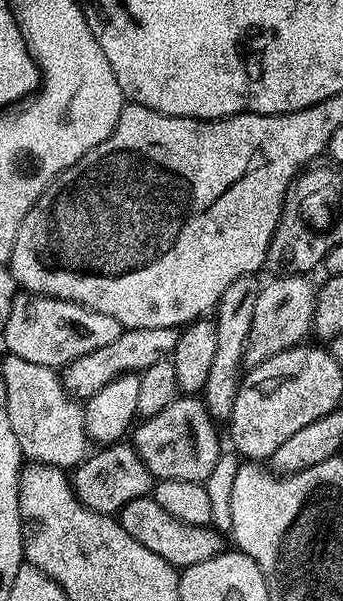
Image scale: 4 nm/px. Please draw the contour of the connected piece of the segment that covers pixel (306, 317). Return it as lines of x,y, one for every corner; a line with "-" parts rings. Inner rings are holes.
286,273
276,274
276,279
264,282
259,288
257,306
253,312
253,326
249,329
249,341
245,341
243,350
243,366
250,369
269,361
269,357
277,357
277,353
285,353
290,347
300,346
306,335
310,336
313,331
313,313
315,312
316,284
311,284
306,274
289,275

